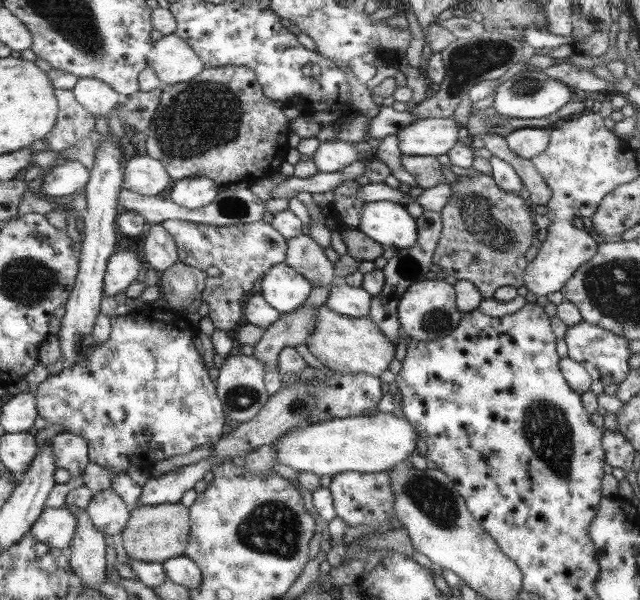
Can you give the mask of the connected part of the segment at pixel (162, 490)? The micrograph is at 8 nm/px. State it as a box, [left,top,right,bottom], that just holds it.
[136,456,224,507]

